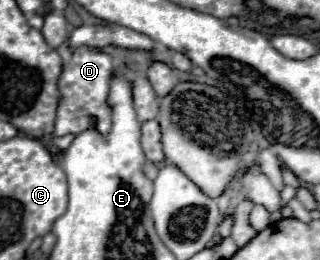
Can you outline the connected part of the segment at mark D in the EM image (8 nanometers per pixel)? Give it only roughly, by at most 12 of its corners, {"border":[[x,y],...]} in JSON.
{"border":[[80,46],[58,80],[54,136],[108,134],[114,60]]}

